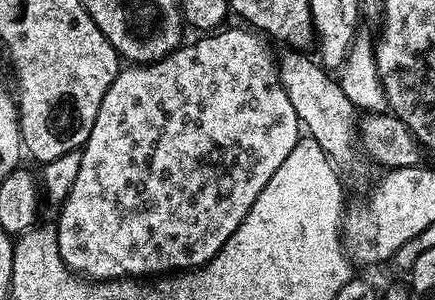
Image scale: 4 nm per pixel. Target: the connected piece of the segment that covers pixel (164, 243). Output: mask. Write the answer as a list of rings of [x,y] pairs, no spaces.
[[[237,26],[203,34],[195,43],[187,42],[155,63],[126,65],[119,70],[100,103],[100,113],[96,113],[96,125],[92,125],[86,146],[81,148],[80,173],[76,173],[72,193],[60,205],[62,213],[56,222],[58,248],[64,265],[71,271],[91,281],[109,281],[158,277],[163,273],[181,273],[202,267],[212,261],[228,237],[236,233],[240,221],[244,221],[248,209],[252,209],[252,201],[260,197],[264,185],[272,181],[272,173],[276,173],[284,157],[292,153],[300,138],[300,124],[296,109],[292,109],[292,101],[288,101],[288,93],[284,93],[284,85],[278,76],[275,52],[270,52],[271,44],[259,32]]]

